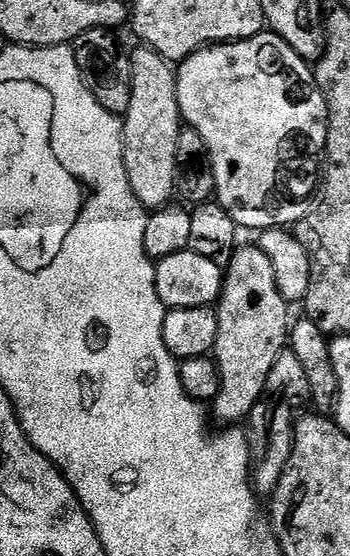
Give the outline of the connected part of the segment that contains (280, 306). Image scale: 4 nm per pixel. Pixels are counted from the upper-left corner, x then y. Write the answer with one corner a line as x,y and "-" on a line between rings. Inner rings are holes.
256,246
238,247
221,281
221,299
216,305
219,334
213,347
221,375
219,394
211,402
211,412
225,422
241,422
253,413
267,386
267,374
275,358
286,351
291,327
290,305
275,286
271,258

